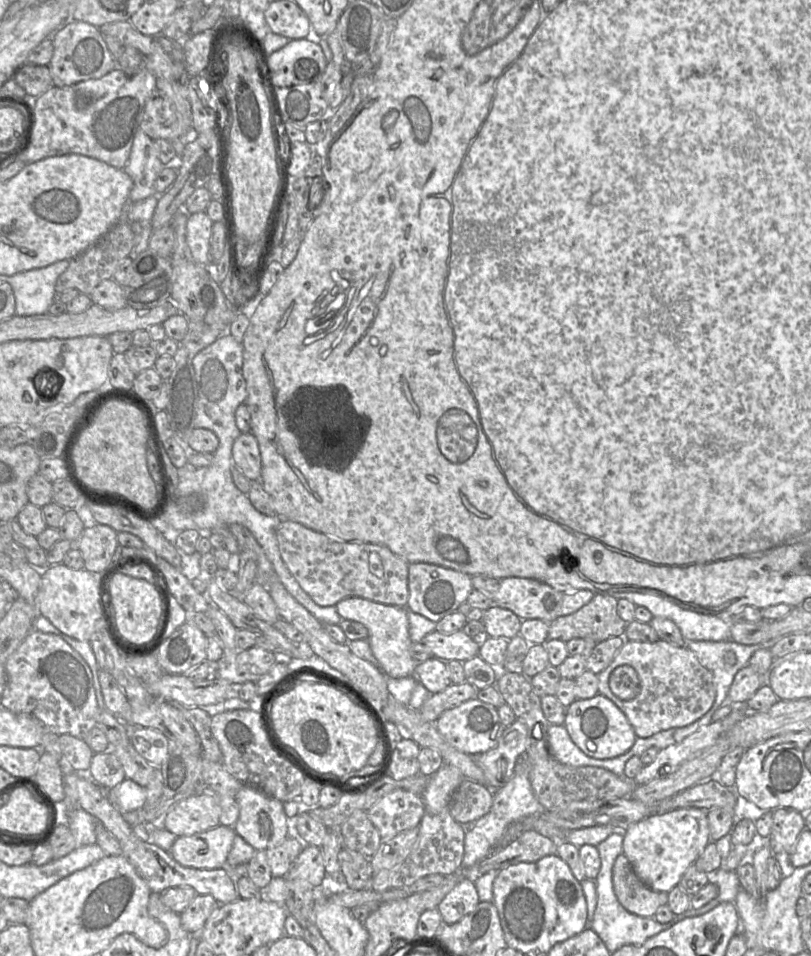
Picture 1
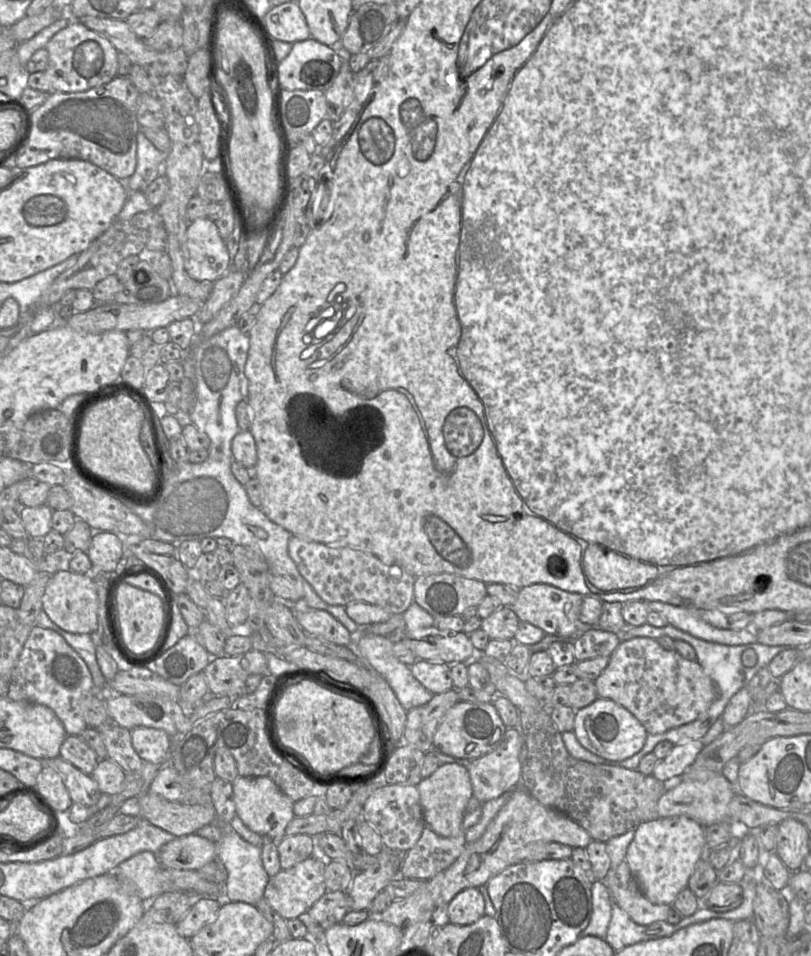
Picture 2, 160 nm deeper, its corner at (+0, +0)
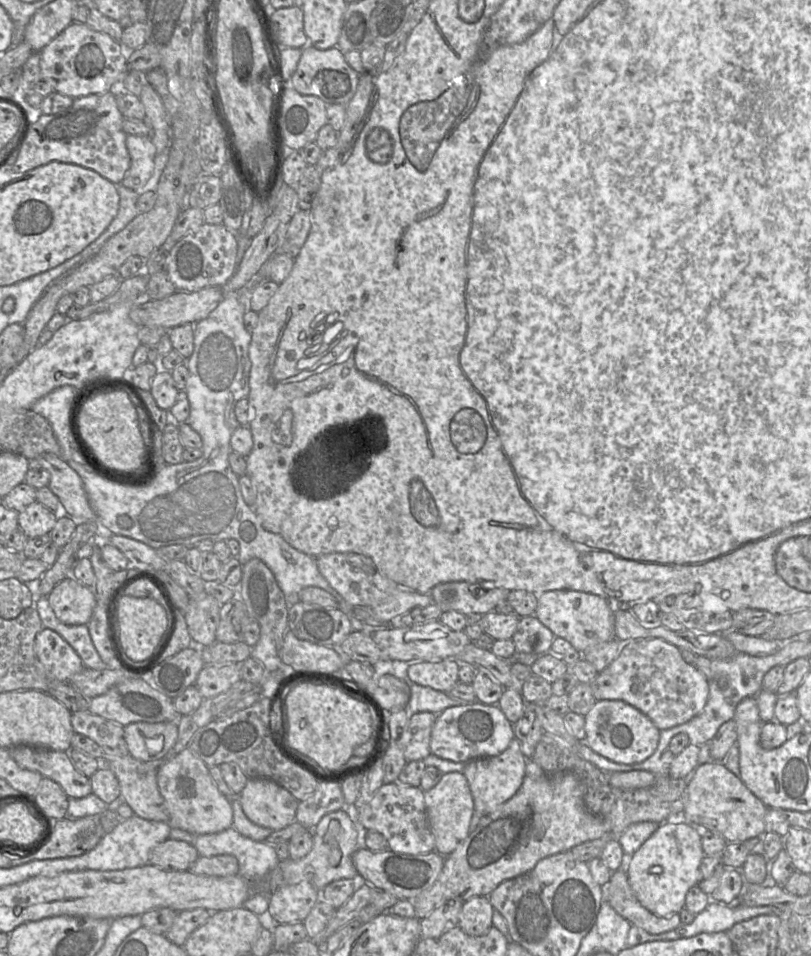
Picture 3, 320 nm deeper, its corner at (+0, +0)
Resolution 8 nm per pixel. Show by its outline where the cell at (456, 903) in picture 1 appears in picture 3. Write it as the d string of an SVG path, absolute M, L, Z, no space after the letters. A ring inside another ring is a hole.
M475 896L464 901L458 926L470 936L485 935L493 926L494 907L487 896Z

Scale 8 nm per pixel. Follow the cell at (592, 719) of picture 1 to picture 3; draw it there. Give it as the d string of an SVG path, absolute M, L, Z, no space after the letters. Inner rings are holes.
M621 700L596 701L585 715L585 743L596 753L617 763L634 764L649 758L656 750L660 730L641 711Z

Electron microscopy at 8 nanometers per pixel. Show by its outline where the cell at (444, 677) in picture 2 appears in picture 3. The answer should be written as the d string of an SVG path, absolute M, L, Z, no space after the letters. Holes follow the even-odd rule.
M457 659L414 663L408 668L408 677L420 686L448 693L459 682L459 666Z

